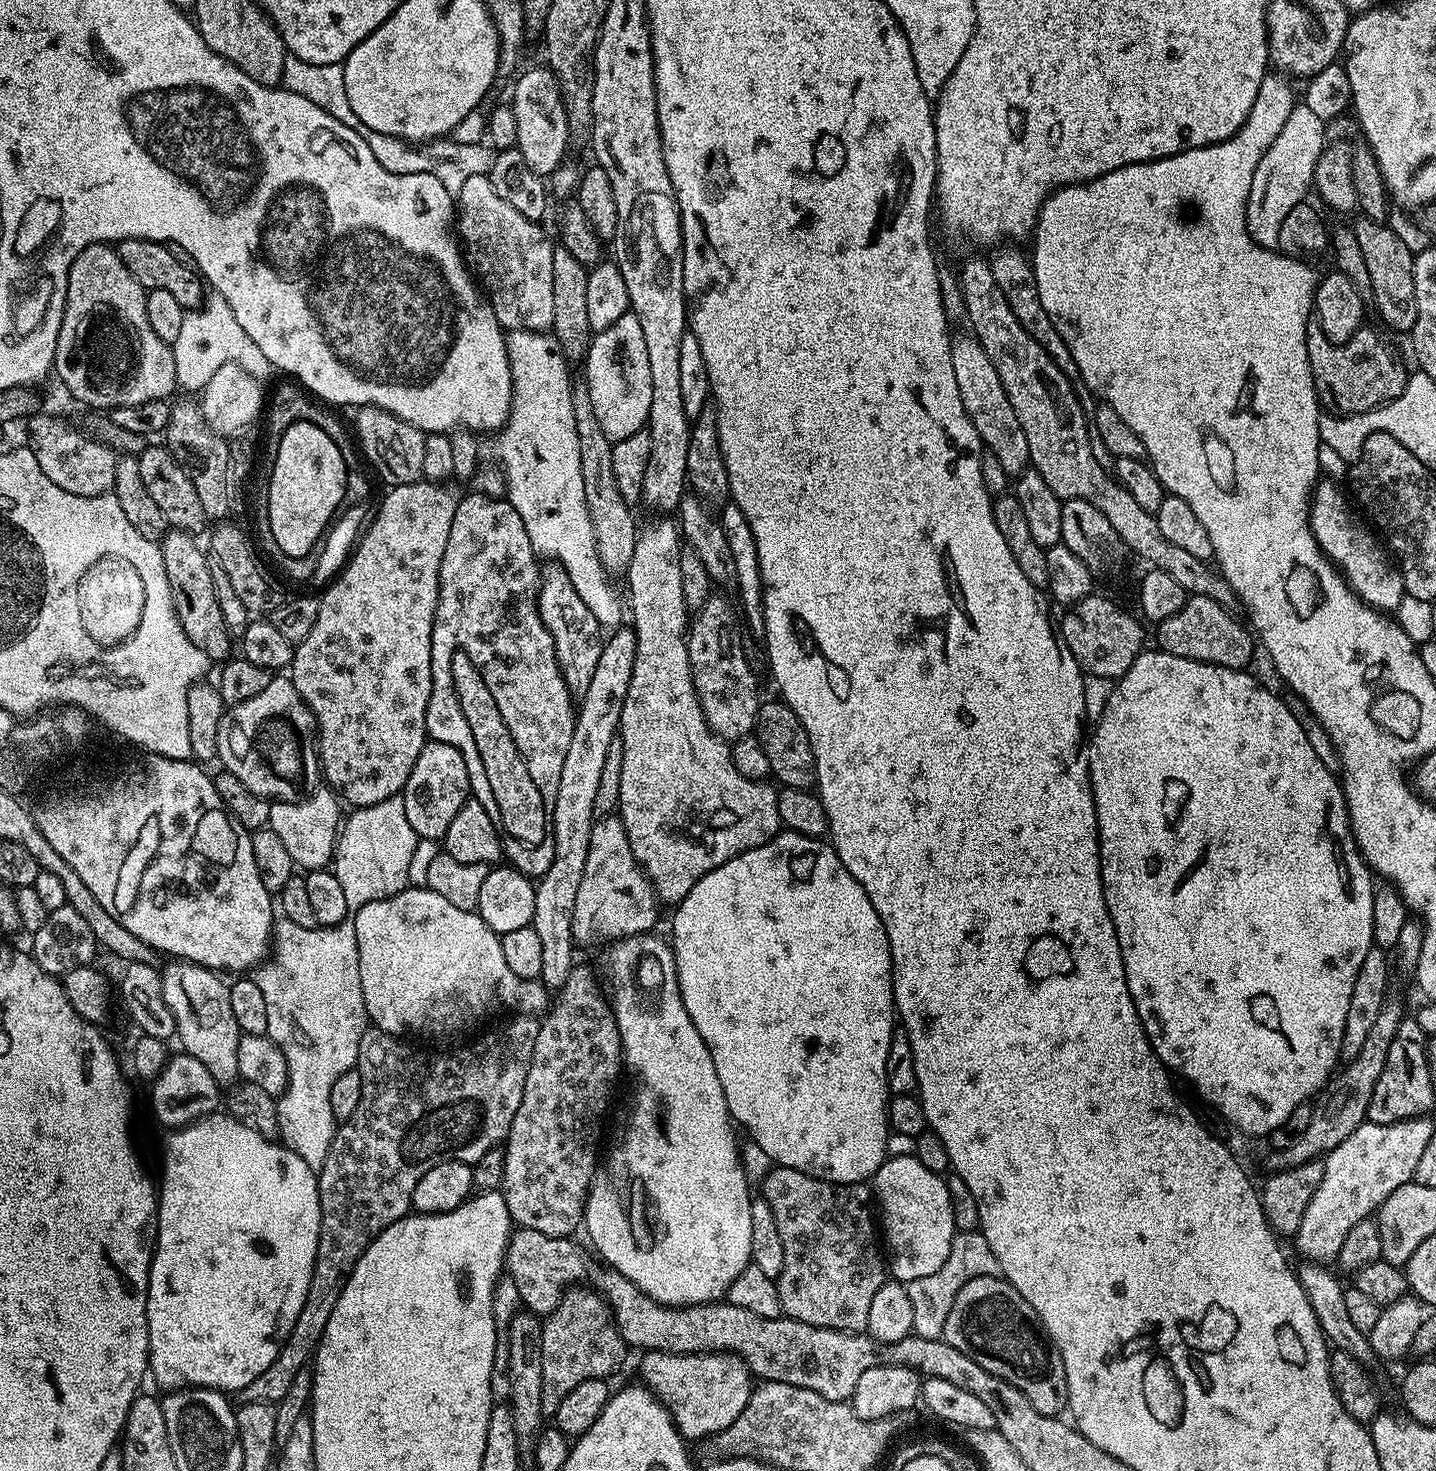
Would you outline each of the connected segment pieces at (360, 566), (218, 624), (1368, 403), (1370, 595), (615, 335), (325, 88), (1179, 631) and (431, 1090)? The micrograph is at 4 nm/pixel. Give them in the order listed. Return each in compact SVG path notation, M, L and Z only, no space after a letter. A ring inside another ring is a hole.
M432 482L398 484L387 491L350 559L323 589L318 619L310 634L295 645L290 665L292 685L316 717L323 779L341 801L349 800L353 809L401 795L428 740L426 706L432 693L430 642L438 606L442 554L446 554L446 538L450 538L450 522L454 522L458 503L457 497L452 497L444 486Z
M172 530L159 541L162 563L166 566L166 578L170 582L170 594L174 598L174 610L186 638L190 638L190 642L194 642L194 646L198 646L198 650L202 650L209 661L224 662L233 655L234 637L228 632L218 610L218 598L214 594L214 582L210 578L209 557L206 552L204 556L203 550L192 540L195 539L189 533Z
M1312 318L1306 326L1306 354L1314 378L1316 396L1325 413L1353 416L1374 409L1398 398L1404 392L1409 373L1404 372L1396 356L1384 345L1384 340L1368 326L1362 326L1344 344L1331 344Z
M1327 478L1317 483L1312 490L1308 510L1308 524L1312 528L1312 536L1316 539L1320 551L1332 561L1358 599L1377 612L1392 614L1399 604L1401 607L1405 603L1404 579L1400 576L1399 567L1382 547L1381 541L1368 533L1369 525L1357 515L1349 497L1345 496L1340 493L1339 486L1331 484Z
M629 310L622 314L614 326L606 326L606 330L591 337L587 364L590 402L594 402L594 414L598 414L598 423L602 425L606 438L615 442L641 431L647 425L650 414L651 380L646 341L633 312Z
M285 55L283 62L283 87L289 92L302 94L310 102L314 102L322 110L336 118L343 125L350 126L363 138L371 153L386 170L394 174L430 173L438 178L438 182L446 187L446 192L454 198L459 197L462 185L474 176L487 175L496 160L495 149L487 143L462 144L451 139L443 139L435 143L434 148L444 152L444 156L430 156L426 151L414 150L407 141L396 136L378 134L361 123L357 115L350 109L350 102L346 97L344 68L341 64L310 64L302 62L297 56Z
M1189 595L1178 614L1159 621L1157 628L1160 629L1156 632L1159 651L1203 664L1216 664L1219 668L1247 669L1247 664L1252 660L1253 637L1249 629L1243 623L1240 625L1232 615L1229 609L1210 598Z
M520 1014L509 1020L512 1021L505 1028L497 1030L496 1037L484 1036L477 1044L448 1057L423 1052L412 1045L415 1043L391 1036L375 1026L364 1031L362 1042L358 1042L354 1069L362 1078L362 1102L358 1102L358 1110L354 1110L354 1114L337 1127L330 1154L326 1154L326 1162L318 1169L320 1241L310 1290L306 1294L302 1314L298 1314L298 1322L294 1322L294 1330L282 1346L278 1358L274 1358L270 1370L266 1370L266 1374L258 1374L250 1386L240 1389L238 1396L243 1403L262 1402L276 1406L293 1385L298 1370L309 1367L326 1330L326 1322L330 1322L330 1314L334 1306L338 1306L338 1298L352 1273L352 1267L372 1245L375 1236L409 1215L414 1186L418 1186L418 1178L422 1178L426 1170L447 1160L479 1165L479 1160L495 1144L500 1146L507 1141L514 1114L518 1114L518 1106L522 1106L526 1076L532 1065L534 1044L538 1042L541 1026L541 1021L532 1014Z

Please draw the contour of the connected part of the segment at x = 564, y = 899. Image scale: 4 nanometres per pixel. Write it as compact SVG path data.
M622 626L613 631L611 636L611 639L604 640L604 649L598 658L598 670L594 670L590 686L586 686L578 700L574 734L570 734L566 762L562 762L558 798L554 798L554 806L550 810L550 870L546 870L546 874L539 877L536 884L534 918L530 926L538 934L542 945L542 974L539 981L549 990L559 990L566 978L570 978L574 967L572 951L578 948L572 938L574 902L578 899L582 870L586 870L592 825L598 816L594 798L598 795L598 782L602 778L602 766L606 766L610 742L618 739L622 706L630 690L630 678L634 674L635 632L631 627Z

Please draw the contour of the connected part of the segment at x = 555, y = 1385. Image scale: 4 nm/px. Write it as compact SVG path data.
M595 1290L565 1291L560 1305L542 1324L542 1414L555 1417L558 1406L574 1386L591 1380L608 1380L624 1364L630 1349L612 1320L612 1309Z

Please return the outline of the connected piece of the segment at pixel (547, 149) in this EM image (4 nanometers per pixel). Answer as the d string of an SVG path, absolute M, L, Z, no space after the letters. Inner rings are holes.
M544 66L522 73L512 92L510 106L514 110L514 122L518 124L516 148L539 176L551 177L554 169L565 163L564 151L568 148L568 142L570 143L567 110L560 96L556 74ZM536 100L548 104L548 108L543 108Z

